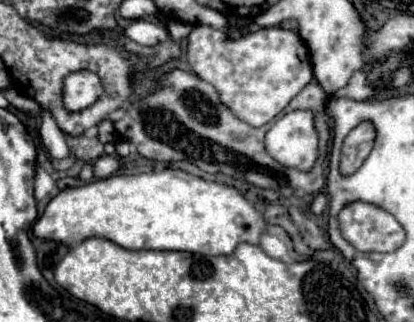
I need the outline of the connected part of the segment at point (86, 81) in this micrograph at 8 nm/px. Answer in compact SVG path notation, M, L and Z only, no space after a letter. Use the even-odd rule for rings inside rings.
M74 72L64 80L64 104L68 110L82 110L102 94L100 78L92 72Z

